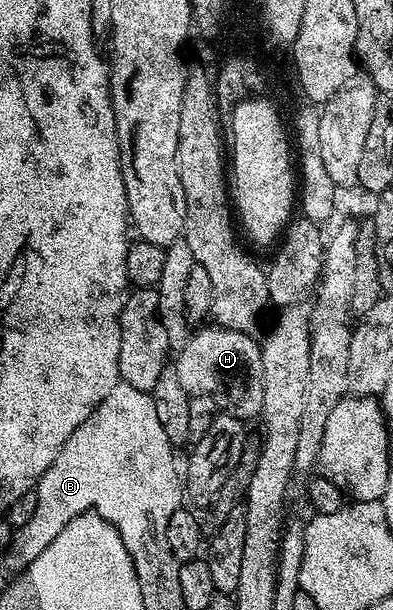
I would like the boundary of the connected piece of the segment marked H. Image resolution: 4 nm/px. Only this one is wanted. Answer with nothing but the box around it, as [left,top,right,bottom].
[174,326,264,422]

